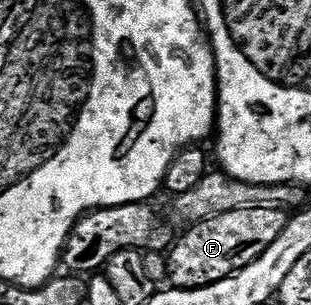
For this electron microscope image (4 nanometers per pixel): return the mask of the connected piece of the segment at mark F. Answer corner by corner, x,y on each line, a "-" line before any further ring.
243,208
242,210
230,210
230,214
218,214
218,218
210,218
201,224
191,225
184,237
173,243
168,256
168,276
173,288
205,288
222,278
226,278
232,272
242,270
242,266
250,266
254,258
258,258
270,246
274,246
274,238
282,234
288,225
289,213
282,208

